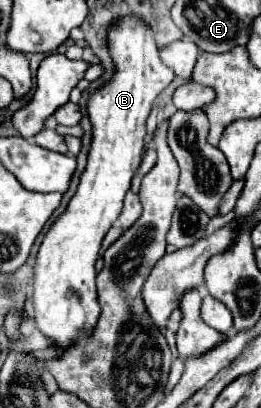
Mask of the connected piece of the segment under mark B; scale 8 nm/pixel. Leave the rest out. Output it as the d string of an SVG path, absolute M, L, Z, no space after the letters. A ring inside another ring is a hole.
M122 16L116 22L112 22L106 28L106 46L110 50L112 62L114 62L114 74L108 84L102 88L90 92L86 110L92 124L92 142L88 150L88 162L80 176L80 184L76 188L76 194L68 202L66 210L54 220L50 230L46 232L36 266L34 266L34 300L32 300L32 318L36 326L54 340L58 348L68 348L76 338L80 330L92 330L92 326L98 320L100 306L96 296L96 260L100 256L100 244L106 232L110 230L112 222L120 216L124 194L130 190L130 180L136 174L144 150L144 138L146 138L146 120L150 116L152 104L156 96L172 82L174 72L160 62L158 46L154 40L154 32L148 26L146 20L138 16Z

